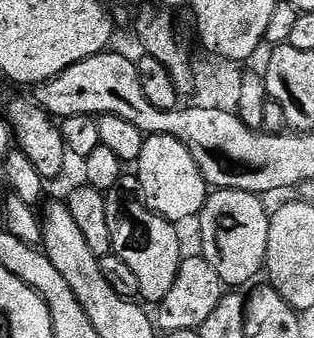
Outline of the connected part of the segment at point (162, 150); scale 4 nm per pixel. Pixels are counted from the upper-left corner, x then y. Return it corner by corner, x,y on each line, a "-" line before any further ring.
149,134
144,137
137,177
139,193
148,208
172,224
198,216
209,197
209,187
197,168
197,160
193,160
189,148
185,148
181,140
173,140
173,136

